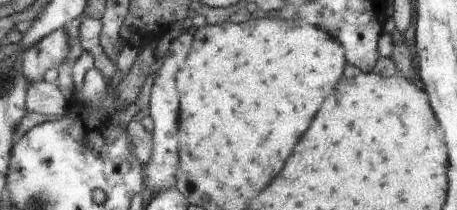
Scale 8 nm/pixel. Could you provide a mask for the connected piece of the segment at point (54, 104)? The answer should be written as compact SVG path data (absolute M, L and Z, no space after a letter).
M36 81L27 93L27 109L30 113L37 113L46 118L65 116L68 113L69 100L58 89L56 81Z

